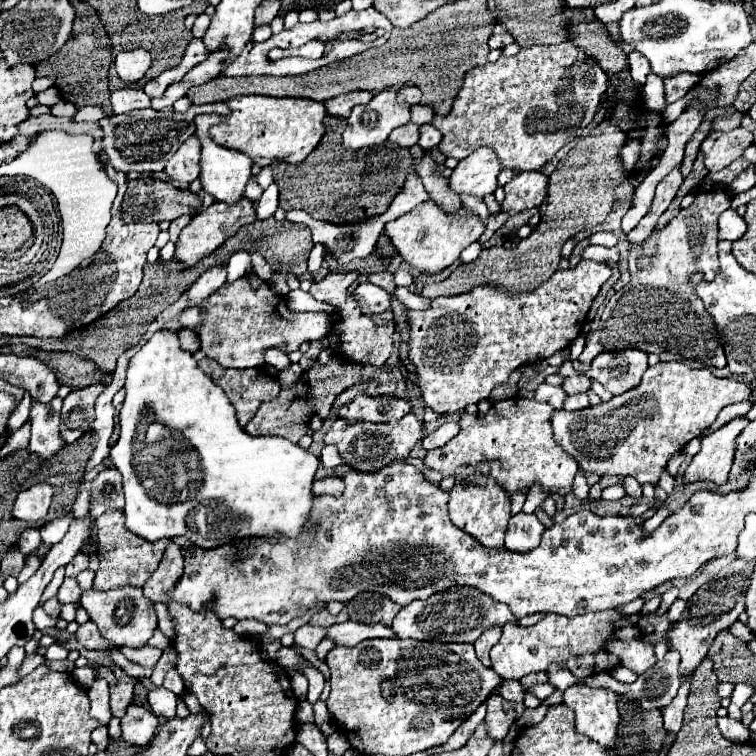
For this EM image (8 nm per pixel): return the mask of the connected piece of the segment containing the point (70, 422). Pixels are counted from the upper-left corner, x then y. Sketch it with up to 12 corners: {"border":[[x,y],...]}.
{"border":[[103,384],[69,392],[61,408],[61,438],[71,444],[91,430]]}

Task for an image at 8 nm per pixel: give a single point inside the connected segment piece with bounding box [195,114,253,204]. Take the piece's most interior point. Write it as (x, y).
(224, 173)

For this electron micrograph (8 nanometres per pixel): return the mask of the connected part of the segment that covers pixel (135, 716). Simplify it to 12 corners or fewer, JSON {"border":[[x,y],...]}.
{"border":[[129,704],[121,718],[123,738],[151,744],[159,718],[145,706]]}

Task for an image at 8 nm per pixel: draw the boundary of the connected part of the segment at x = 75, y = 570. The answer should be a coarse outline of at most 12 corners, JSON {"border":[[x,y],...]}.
{"border":[[79,554],[65,566],[65,576],[75,578],[87,570],[89,556]]}

